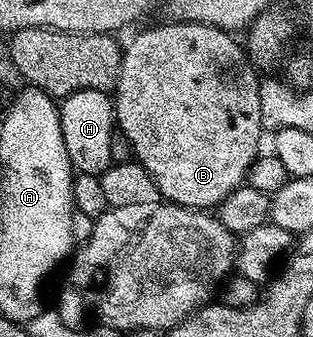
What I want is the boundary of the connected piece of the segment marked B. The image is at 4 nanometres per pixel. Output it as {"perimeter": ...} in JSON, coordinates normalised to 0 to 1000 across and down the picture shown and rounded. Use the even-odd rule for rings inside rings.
{"perimeter":[[[546,59],[537,68],[537,77],[482,77],[473,89],[450,92],[419,128],[403,128],[380,205],[380,234],[361,270],[374,383],[399,392],[399,404],[412,404],[428,478],[447,481],[476,510],[476,522],[489,522],[511,579],[530,596],[613,617],[687,617],[719,596],[751,561],[780,549],[796,499],[815,484],[818,466],[831,454],[827,398],[843,395],[834,356],[834,285],[827,282],[834,231],[818,199],[796,181],[786,145],[767,128],[760,136],[738,116],[748,110],[728,92],[696,89],[687,77],[661,77],[652,65]]]}

